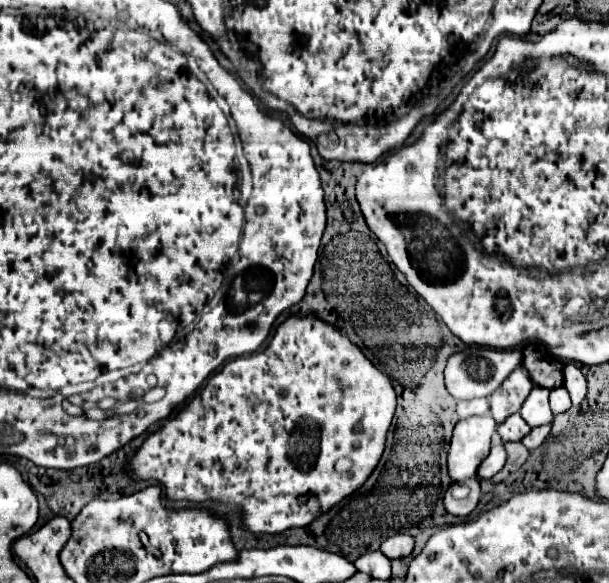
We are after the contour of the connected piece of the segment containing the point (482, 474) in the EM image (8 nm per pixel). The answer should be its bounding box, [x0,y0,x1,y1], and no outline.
[477,438,507,480]

